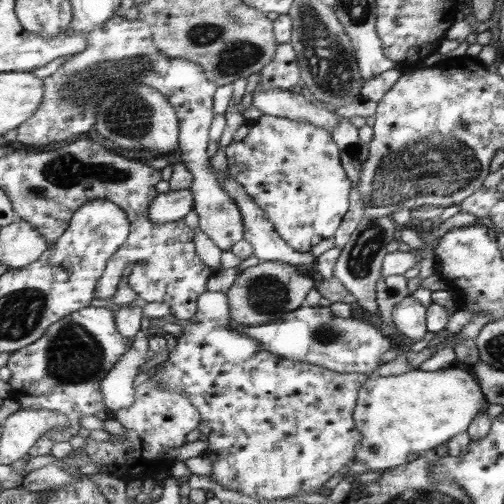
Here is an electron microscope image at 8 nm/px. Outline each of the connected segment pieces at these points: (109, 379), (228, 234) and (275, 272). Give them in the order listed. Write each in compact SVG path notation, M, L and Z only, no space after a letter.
M140 329L133 338L131 350L102 379L100 392L106 402L106 416L113 418L114 412L135 403L135 388L132 382L140 373L140 366L150 360L147 358L149 348L150 341Z
M114 15L102 28L97 28L87 34L87 44L89 48L86 53L68 56L68 60L57 71L43 78L46 93L43 104L30 119L27 119L26 123L18 128L18 136L20 136L18 140L28 149L31 146L50 146L50 144L56 143L58 146L62 146L61 142L68 144L68 142L80 140L82 134L86 134L92 126L95 126L94 112L99 110L99 104L103 102L104 96L109 92L128 83L147 84L156 88L168 97L178 113L180 120L179 150L176 156L178 156L178 161L182 162L194 176L190 190L192 190L193 211L200 217L200 226L197 228L208 235L208 238L218 248L230 251L236 242L240 242L244 238L245 228L238 205L234 203L234 199L230 195L224 193L224 187L218 182L207 154L208 143L211 141L209 128L214 115L214 96L218 85L207 79L202 65L190 60L164 56L164 53L160 52L159 47L154 43L151 25L146 21L128 20Z
M262 261L242 271L227 293L231 320L248 326L260 326L282 319L284 315L302 307L316 282L296 267L284 261Z

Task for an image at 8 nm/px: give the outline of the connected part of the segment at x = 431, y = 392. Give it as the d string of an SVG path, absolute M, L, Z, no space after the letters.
M455 365L436 372L413 368L406 374L396 376L368 376L359 388L358 404L354 412L356 428L362 433L362 439L355 448L355 458L372 470L387 471L399 467L414 460L422 451L432 451L439 444L447 443L466 431L475 422L479 412L486 411L488 405L477 378Z

